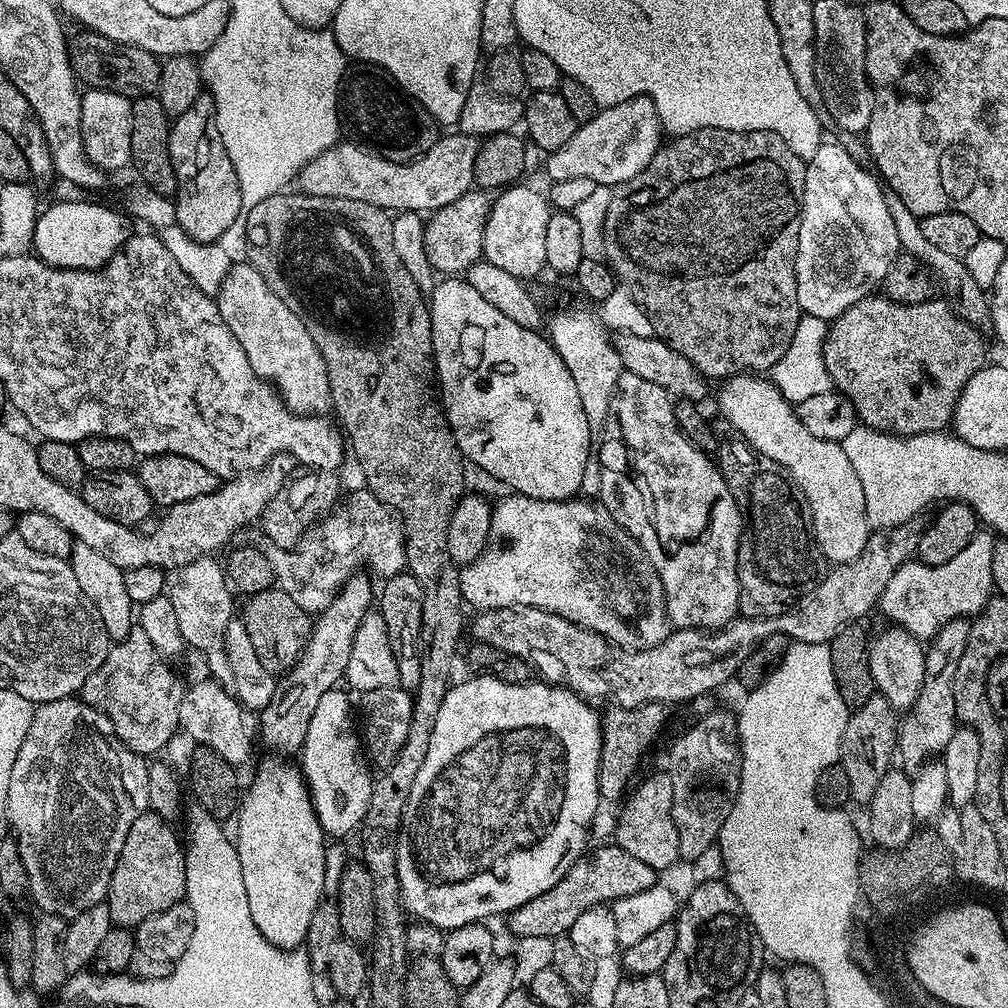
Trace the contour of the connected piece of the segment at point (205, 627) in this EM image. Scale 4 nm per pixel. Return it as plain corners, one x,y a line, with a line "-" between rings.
211,555
199,556
198,559
188,564
179,565
167,573
166,595
170,606
174,606
174,614
178,617
178,630
182,630
182,638
189,649
204,655
204,664
208,667
207,675
215,680
217,684
231,685
230,658
226,658
224,639
226,638
226,626
234,619
232,612
233,589
228,583
225,569

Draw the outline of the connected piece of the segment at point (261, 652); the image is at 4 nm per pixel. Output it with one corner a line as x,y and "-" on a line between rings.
275,586
247,597
244,603
246,604
240,613
240,619
246,626
246,632
258,659
272,675
283,675
293,667
303,652
313,626
311,615
296,605
290,594

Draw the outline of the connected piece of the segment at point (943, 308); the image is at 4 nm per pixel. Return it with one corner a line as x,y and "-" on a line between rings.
869,294
858,302
854,302
854,306
850,306
842,315
828,324
828,333
824,342
825,368
829,372
831,387
853,404
853,410
861,425
876,428
879,432
890,432
894,436
917,436
923,432
938,432
951,425
952,411
956,409
956,403
966,382
970,382
970,378
985,363
984,340
980,337
980,332
981,329
977,325
966,323
950,307
947,299
933,298
921,304
899,304
883,294

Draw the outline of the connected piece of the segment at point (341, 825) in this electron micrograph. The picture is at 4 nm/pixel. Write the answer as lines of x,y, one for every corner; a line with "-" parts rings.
337,686
331,688
329,692
326,694
322,694
322,698
318,702
318,706
314,709
314,718
310,718
310,726
306,730
306,738
304,739
304,747
300,749
298,753
298,767
301,772
304,774
304,781
308,783
308,792
312,796
312,806
316,811
316,818
320,825
322,826
322,830
325,834
332,838
344,838
340,836
344,836
347,832
355,833
357,829
359,829
360,823
362,822
362,818
366,818
366,806
370,806
370,794
372,793
372,786
374,783
373,773
368,773
368,768
370,769
369,761
366,759
365,749
362,747
362,736
358,731
357,725
356,728
352,725
352,708
354,712
354,704
348,701
349,693
345,691
343,687

